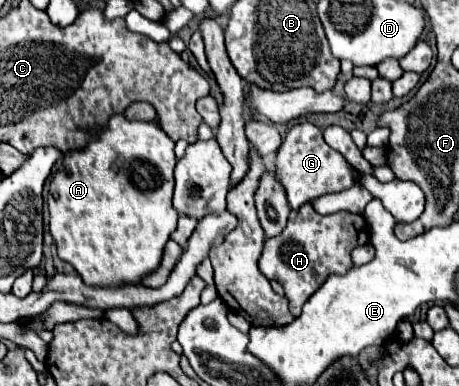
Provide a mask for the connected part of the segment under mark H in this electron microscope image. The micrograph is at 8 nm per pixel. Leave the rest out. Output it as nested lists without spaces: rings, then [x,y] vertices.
[[[306,202],[300,210],[290,212],[288,226],[280,236],[266,240],[260,258],[260,272],[268,280],[276,280],[282,284],[284,294],[290,302],[290,312],[294,316],[302,312],[304,302],[326,282],[330,274],[344,274],[354,266],[350,254],[354,246],[358,246],[358,218],[362,218],[362,214],[338,212],[322,216],[310,206],[310,202]]]

